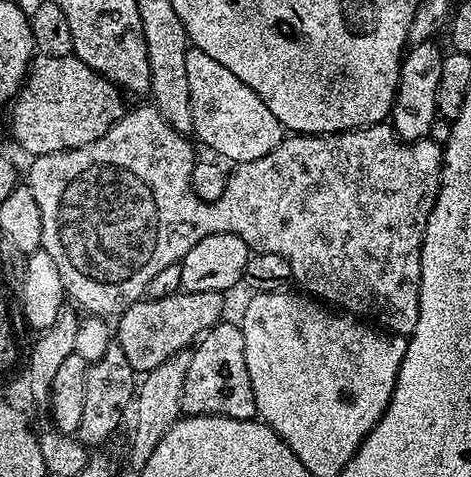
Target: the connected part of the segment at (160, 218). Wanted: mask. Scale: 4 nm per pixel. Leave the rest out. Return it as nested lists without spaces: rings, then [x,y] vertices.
[[[146,105],[137,107],[132,114],[131,111],[124,113],[123,117],[113,124],[113,128],[105,132],[105,136],[81,148],[40,154],[30,159],[31,171],[25,178],[25,185],[33,192],[37,208],[41,208],[41,248],[49,252],[49,256],[57,264],[57,272],[61,272],[61,284],[70,301],[72,298],[77,305],[84,306],[86,313],[91,316],[118,316],[146,295],[149,280],[153,280],[157,272],[181,263],[186,253],[198,241],[210,234],[236,234],[248,245],[251,252],[273,252],[277,256],[285,256],[285,260],[289,260],[292,279],[296,283],[299,281],[299,288],[312,297],[359,318],[371,316],[380,327],[386,328],[390,333],[404,336],[414,333],[419,319],[420,248],[423,246],[427,217],[439,195],[439,181],[443,171],[442,145],[429,137],[416,142],[400,142],[386,121],[378,122],[375,126],[364,126],[362,130],[342,130],[339,134],[295,134],[284,137],[279,145],[260,159],[238,163],[230,171],[225,192],[221,192],[217,200],[202,202],[191,191],[191,167],[195,165],[197,155],[191,151],[188,139],[177,133],[164,120],[155,105]]]

